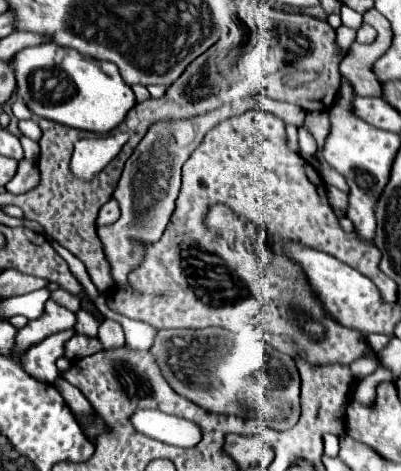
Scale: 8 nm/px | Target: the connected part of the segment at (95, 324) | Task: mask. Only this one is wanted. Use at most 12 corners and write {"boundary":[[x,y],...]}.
{"boundary":[[81,308],[77,312],[75,330],[95,336],[105,320],[103,314]]}

